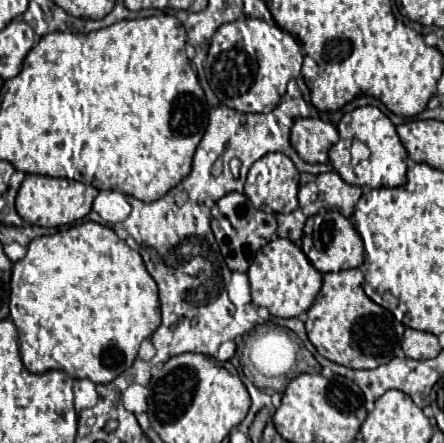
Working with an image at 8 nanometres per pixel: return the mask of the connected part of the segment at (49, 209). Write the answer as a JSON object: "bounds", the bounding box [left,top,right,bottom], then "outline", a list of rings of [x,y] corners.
{"bounds":[16,175,98,227],"outline":[[[26,175],[16,195],[16,211],[28,223],[34,223],[40,227],[60,227],[86,217],[92,209],[92,201],[96,195],[98,195],[98,189],[72,179]]]}

